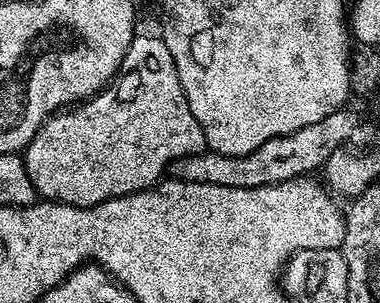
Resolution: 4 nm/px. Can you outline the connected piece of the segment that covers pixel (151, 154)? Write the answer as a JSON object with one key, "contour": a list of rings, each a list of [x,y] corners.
{"contour":[[[139,33],[129,45],[114,79],[90,99],[46,119],[22,156],[36,196],[74,207],[96,207],[113,197],[132,195],[146,187],[154,187],[168,174],[173,161],[186,155],[199,155],[206,150],[203,127],[197,117],[193,117],[189,101],[185,101],[185,89],[181,89],[181,77],[177,77],[173,53],[169,53],[158,34]]]}

